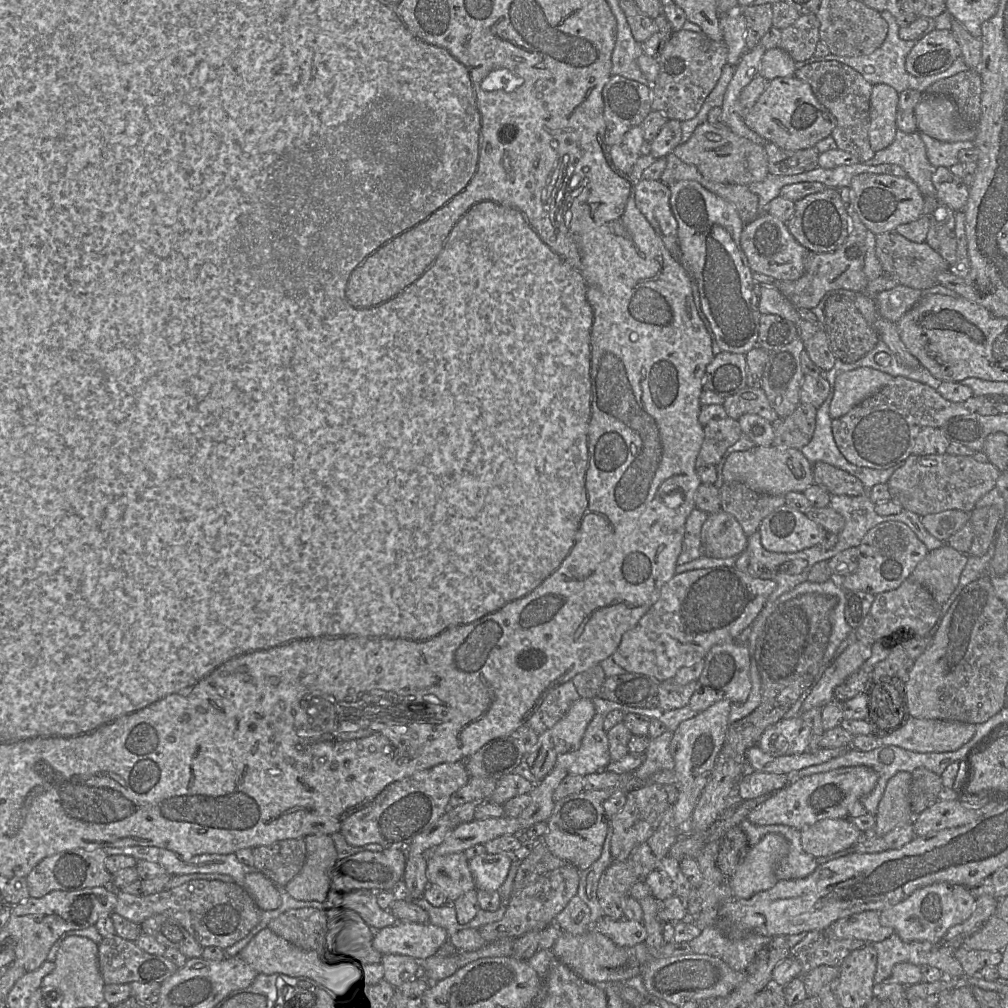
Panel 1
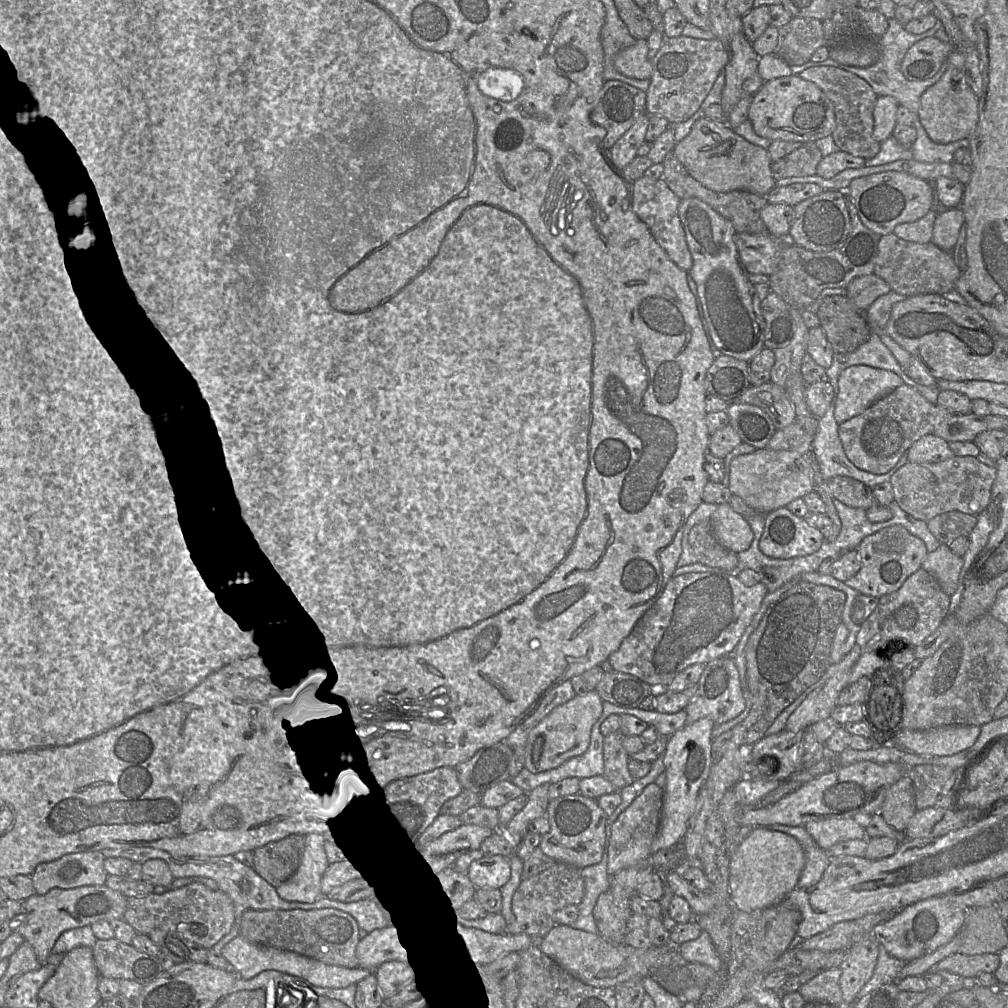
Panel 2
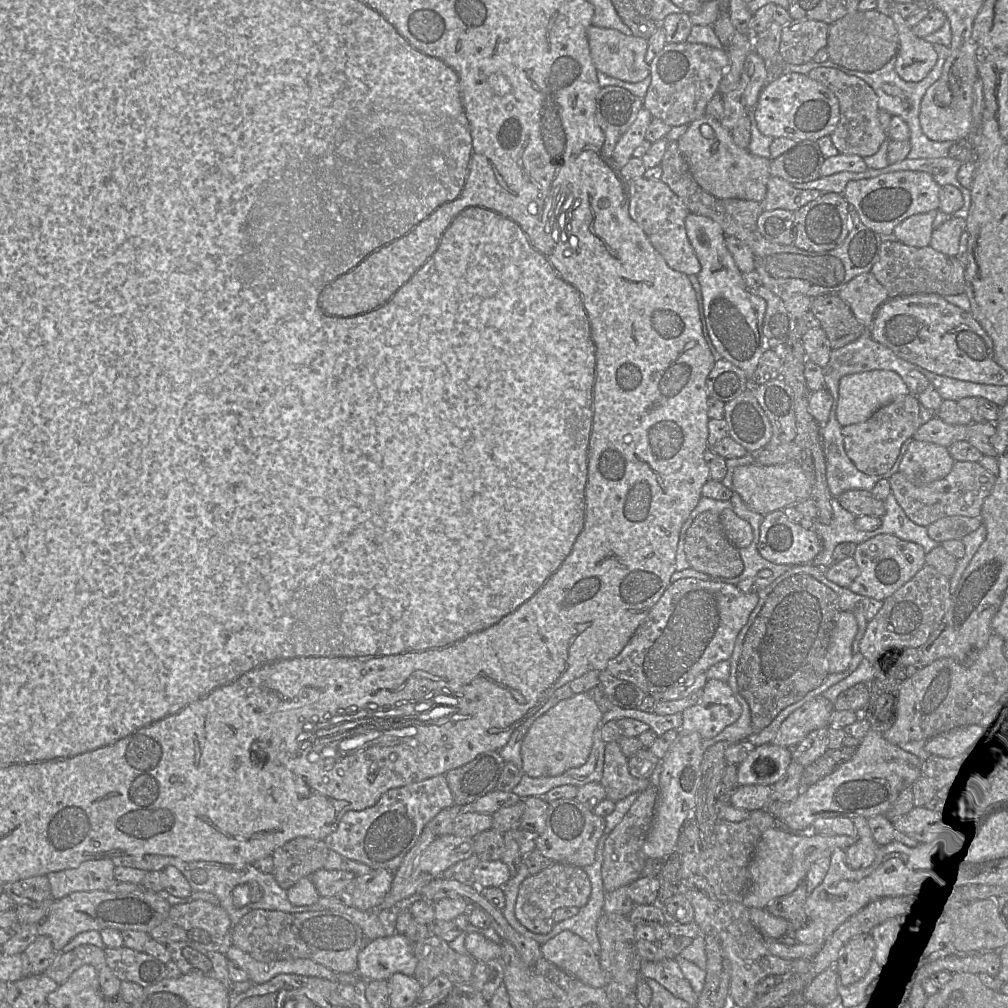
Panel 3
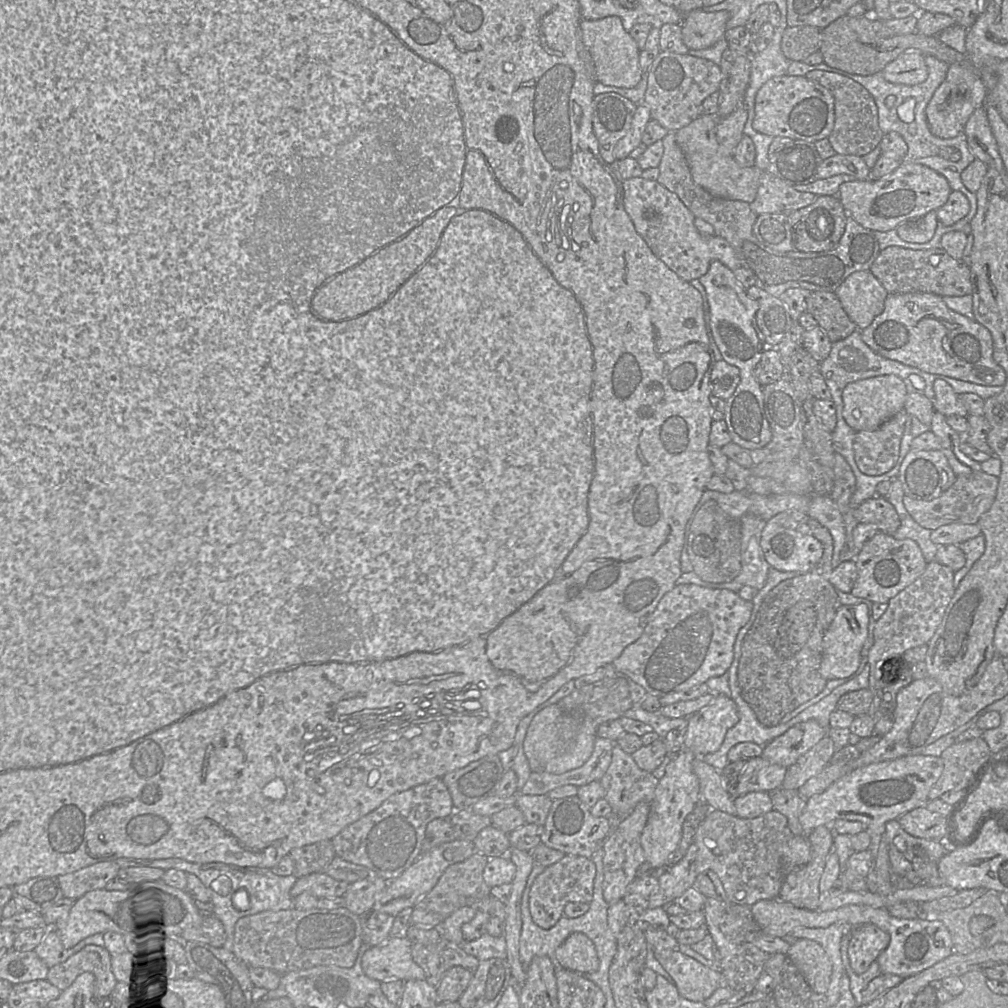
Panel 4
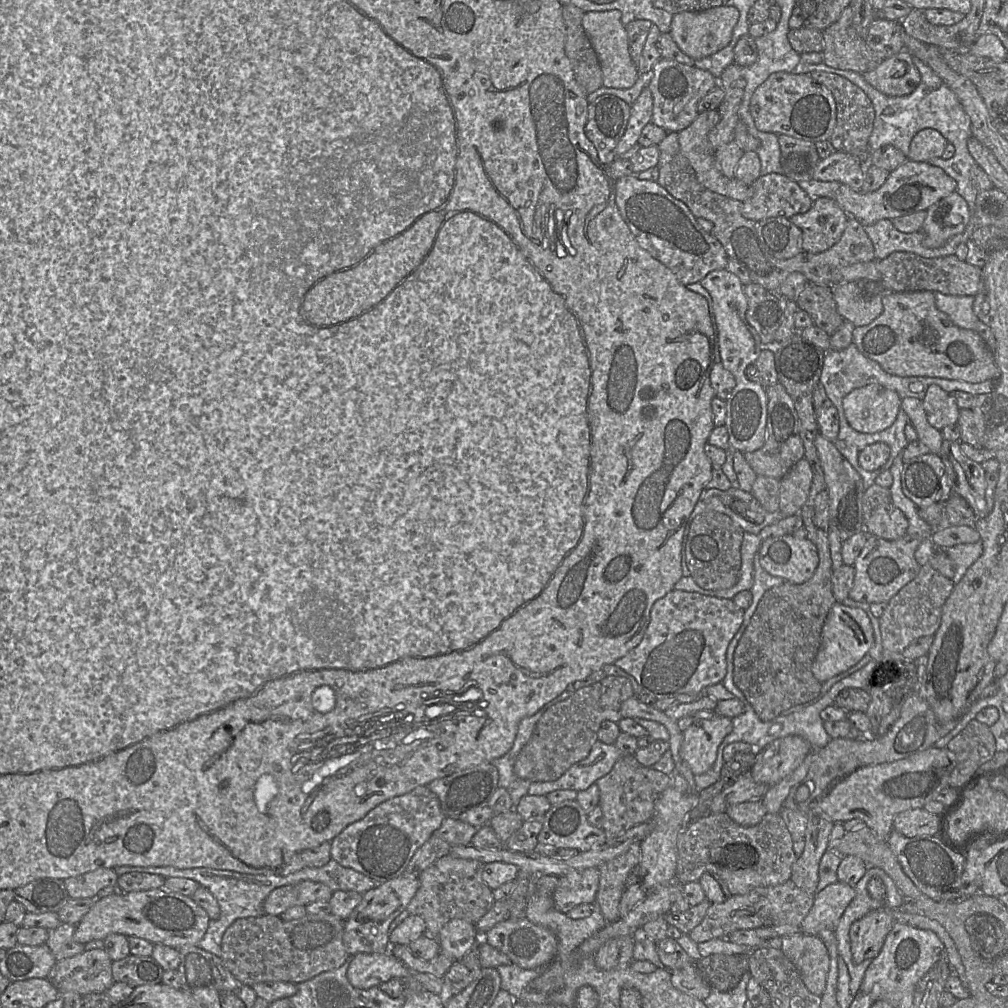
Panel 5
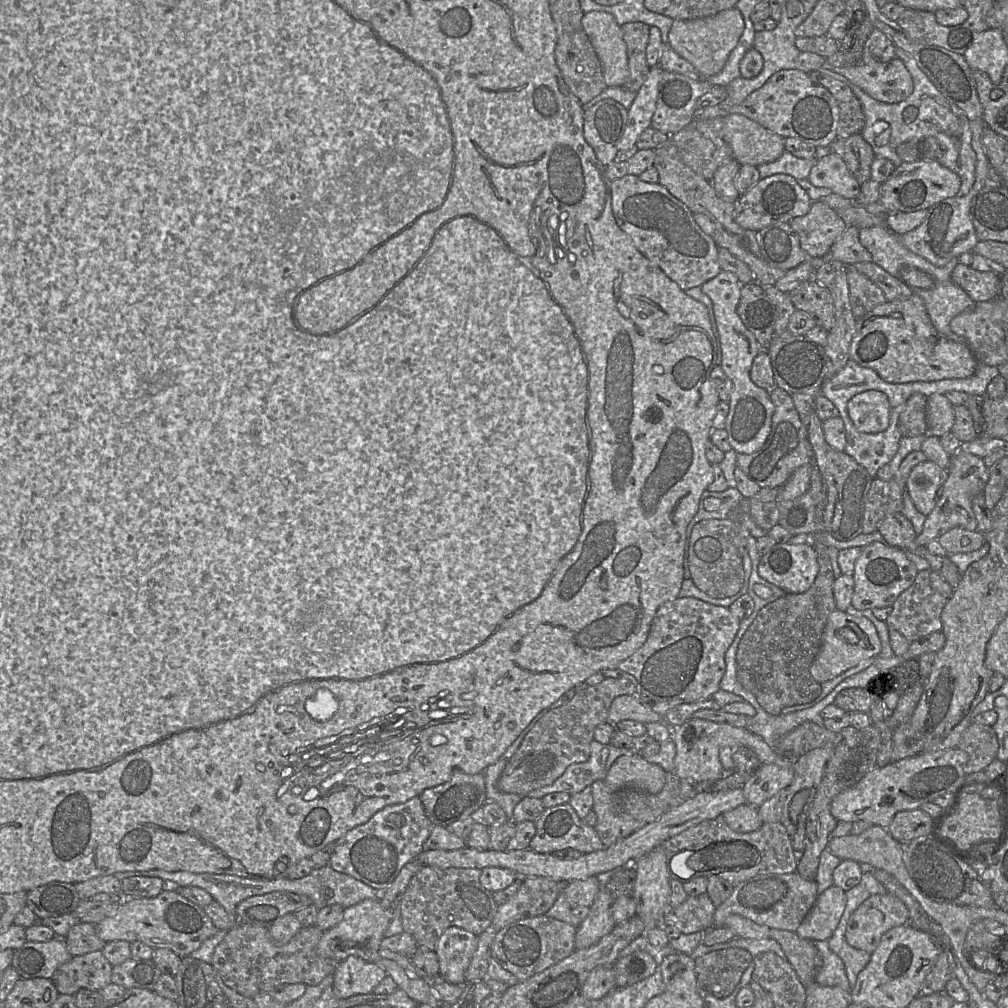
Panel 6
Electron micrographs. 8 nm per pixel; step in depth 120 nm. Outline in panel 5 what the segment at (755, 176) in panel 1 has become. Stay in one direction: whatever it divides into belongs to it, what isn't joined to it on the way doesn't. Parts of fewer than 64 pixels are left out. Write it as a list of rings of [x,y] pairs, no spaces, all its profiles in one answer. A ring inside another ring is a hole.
[[[709,110],[699,113],[696,119],[688,127],[678,132],[680,149],[694,169],[697,180],[700,184],[712,192],[744,202],[750,197],[750,186],[737,178],[728,178],[722,174],[715,159],[715,152],[712,150],[708,142],[708,134],[718,121],[718,110]]]

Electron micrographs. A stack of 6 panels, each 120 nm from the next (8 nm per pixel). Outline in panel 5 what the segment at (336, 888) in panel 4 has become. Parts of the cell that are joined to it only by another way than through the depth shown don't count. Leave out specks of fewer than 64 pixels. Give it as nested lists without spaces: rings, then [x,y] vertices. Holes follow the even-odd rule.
[[[310,880],[274,889],[264,900],[264,915],[279,916],[293,906],[305,906],[315,901],[327,901],[333,891],[323,883]]]

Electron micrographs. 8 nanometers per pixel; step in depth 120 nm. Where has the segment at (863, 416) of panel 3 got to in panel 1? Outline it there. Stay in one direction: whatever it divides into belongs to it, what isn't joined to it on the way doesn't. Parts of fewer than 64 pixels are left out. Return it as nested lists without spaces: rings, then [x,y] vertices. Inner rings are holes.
[[[861,367],[837,375],[830,416],[837,419],[848,413],[867,397],[887,386],[893,376],[873,368]]]

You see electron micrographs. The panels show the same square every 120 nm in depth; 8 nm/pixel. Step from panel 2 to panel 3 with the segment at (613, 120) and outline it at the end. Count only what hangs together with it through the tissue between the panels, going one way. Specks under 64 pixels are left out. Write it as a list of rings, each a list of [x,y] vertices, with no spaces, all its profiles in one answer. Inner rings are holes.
[[[607,86],[597,96],[596,122],[605,135],[603,156],[612,159],[614,148],[643,108],[643,99],[625,88]]]

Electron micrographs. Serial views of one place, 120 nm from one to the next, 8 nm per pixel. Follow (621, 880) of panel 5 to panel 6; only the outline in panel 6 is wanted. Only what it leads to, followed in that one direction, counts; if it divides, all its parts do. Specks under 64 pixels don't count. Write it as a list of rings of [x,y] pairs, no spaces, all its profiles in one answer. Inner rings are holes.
[[[602,886],[589,907],[589,914],[578,926],[575,949],[590,947],[613,930],[616,925],[610,913],[613,902],[611,894]]]

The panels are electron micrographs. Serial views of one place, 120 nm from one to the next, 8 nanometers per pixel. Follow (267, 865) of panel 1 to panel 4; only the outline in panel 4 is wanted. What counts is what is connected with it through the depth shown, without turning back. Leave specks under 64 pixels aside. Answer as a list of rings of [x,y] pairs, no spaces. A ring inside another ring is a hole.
[[[323,840],[294,848],[288,855],[294,861],[293,875],[301,878],[315,872],[322,872],[332,863],[336,852],[330,840]]]

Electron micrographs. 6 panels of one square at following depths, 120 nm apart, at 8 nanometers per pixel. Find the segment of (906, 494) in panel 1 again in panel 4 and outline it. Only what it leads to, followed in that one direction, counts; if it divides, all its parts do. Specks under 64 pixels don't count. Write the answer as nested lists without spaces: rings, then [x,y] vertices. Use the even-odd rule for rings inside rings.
[[[982,470],[970,476],[957,476],[954,484],[939,497],[932,500],[920,500],[904,495],[903,503],[911,517],[922,527],[931,531],[947,524],[976,524],[987,512],[996,497],[999,476],[988,474]]]

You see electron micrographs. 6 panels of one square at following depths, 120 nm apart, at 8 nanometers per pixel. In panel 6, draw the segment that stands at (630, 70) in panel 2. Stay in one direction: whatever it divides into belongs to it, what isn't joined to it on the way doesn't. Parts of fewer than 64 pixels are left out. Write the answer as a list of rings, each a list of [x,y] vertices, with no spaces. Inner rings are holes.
[[[602,11],[584,13],[581,22],[601,62],[606,85],[623,86],[629,78],[629,68],[621,26],[612,14]]]

